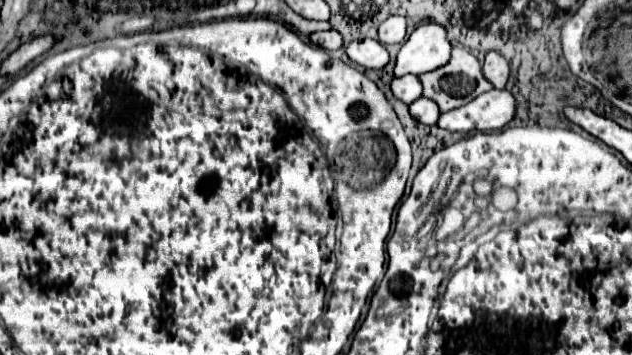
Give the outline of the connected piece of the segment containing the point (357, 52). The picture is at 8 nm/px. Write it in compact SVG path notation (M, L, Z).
M367 40L367 42L351 42L347 46L347 54L353 62L361 64L363 68L385 68L389 62L389 52L385 46L377 40Z

